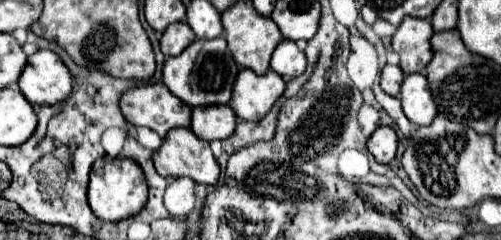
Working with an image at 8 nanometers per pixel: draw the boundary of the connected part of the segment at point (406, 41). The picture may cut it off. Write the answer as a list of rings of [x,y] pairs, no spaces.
[[[403,18],[397,32],[393,34],[391,48],[401,56],[401,68],[405,74],[423,72],[431,62],[431,36],[433,28],[429,20]]]

